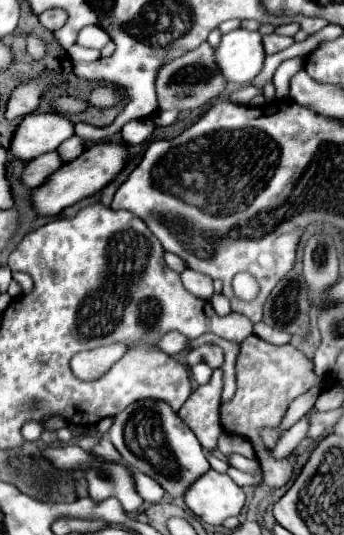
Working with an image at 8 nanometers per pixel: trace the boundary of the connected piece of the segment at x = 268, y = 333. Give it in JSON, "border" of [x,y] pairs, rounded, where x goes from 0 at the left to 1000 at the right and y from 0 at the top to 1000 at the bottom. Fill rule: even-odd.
{"border":[[[756,602],[738,609],[738,624],[756,628],[762,636],[779,636],[785,643],[837,643],[849,636],[849,628],[826,617],[808,617],[808,613],[785,613],[779,606]]]}

